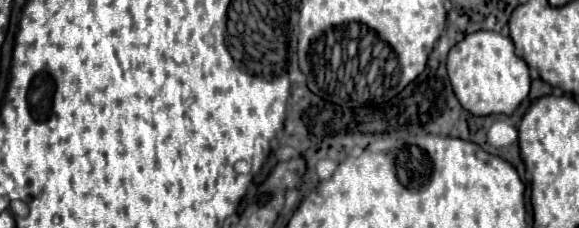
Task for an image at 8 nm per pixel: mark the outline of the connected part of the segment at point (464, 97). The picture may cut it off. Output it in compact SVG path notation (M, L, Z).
M476 31L472 35L466 35L460 43L456 43L448 55L448 77L452 83L452 89L460 101L460 105L470 111L472 115L492 115L492 113L504 113L512 115L518 105L528 97L530 93L530 69L514 53L514 43L510 37L502 37L496 31Z

